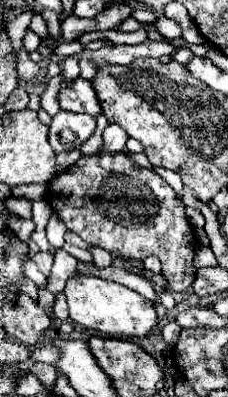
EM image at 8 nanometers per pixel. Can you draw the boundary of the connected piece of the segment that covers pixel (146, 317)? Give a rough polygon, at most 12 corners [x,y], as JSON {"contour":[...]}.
{"contour":[[97,276],[67,280],[69,318],[103,336],[145,338],[153,304]]}

